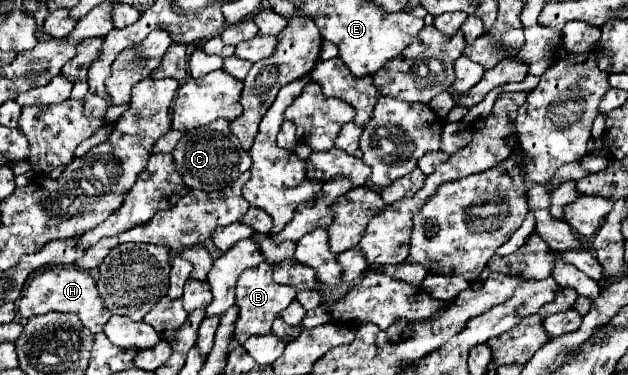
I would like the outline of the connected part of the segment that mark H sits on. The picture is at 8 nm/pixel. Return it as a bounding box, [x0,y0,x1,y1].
[18,265,110,333]

